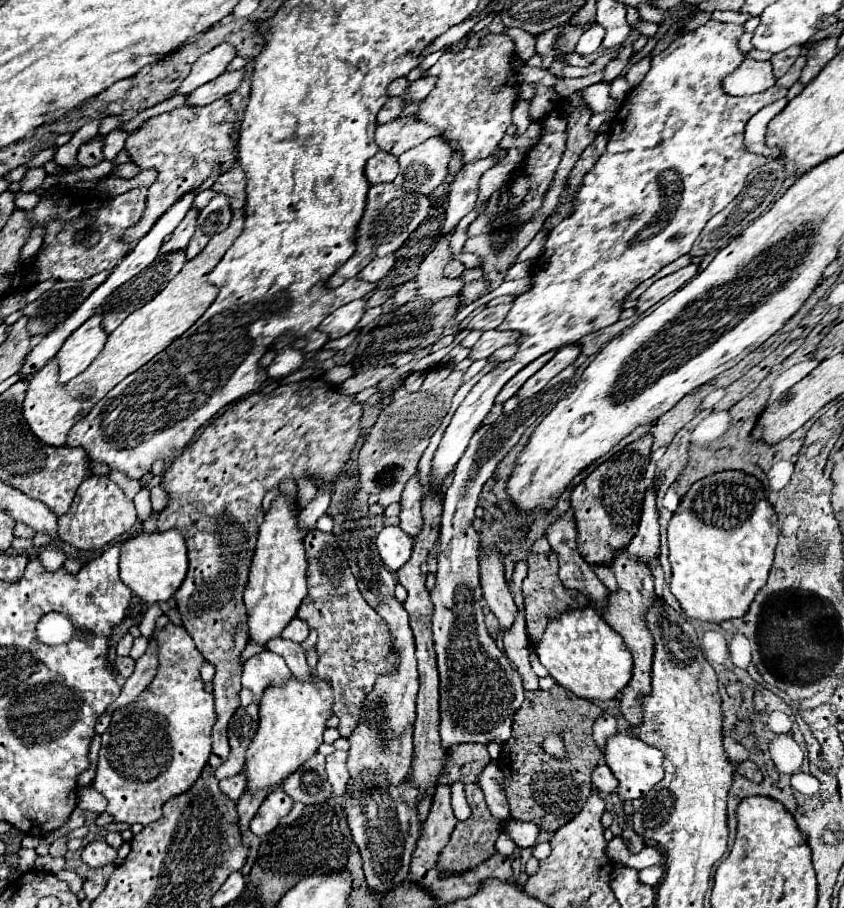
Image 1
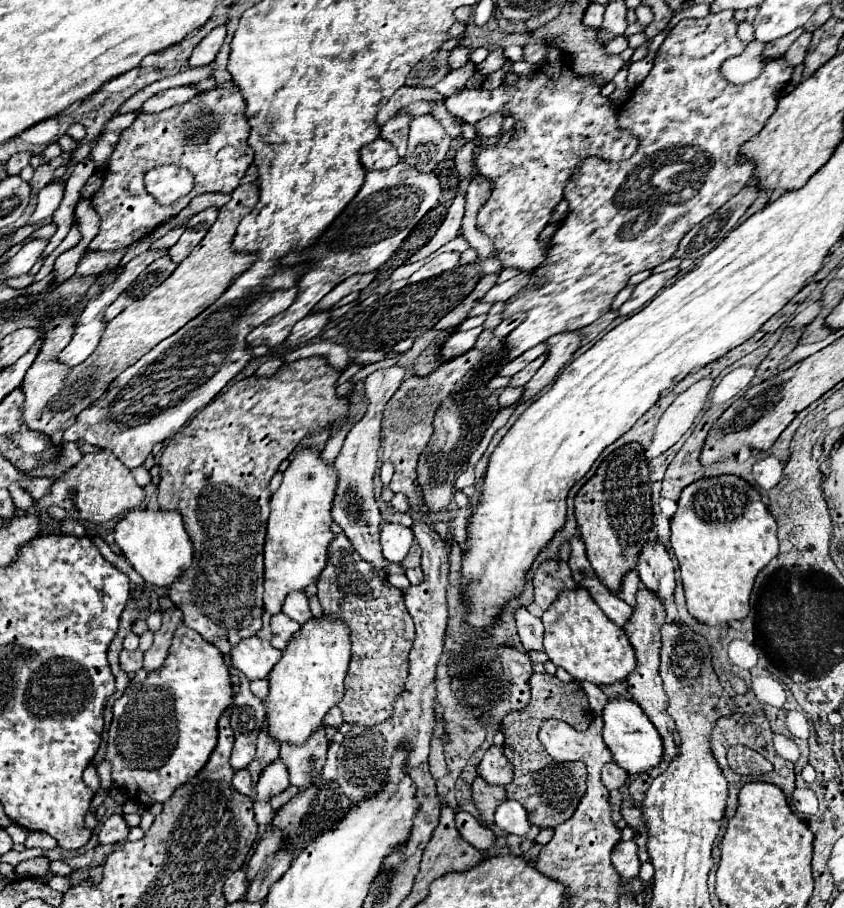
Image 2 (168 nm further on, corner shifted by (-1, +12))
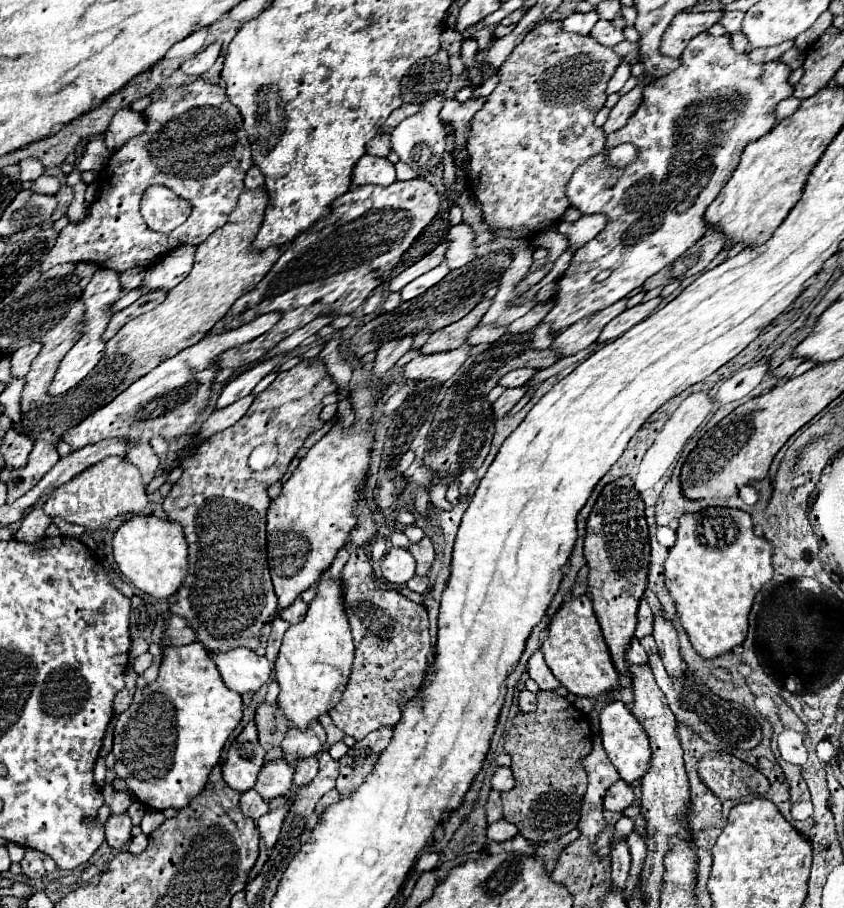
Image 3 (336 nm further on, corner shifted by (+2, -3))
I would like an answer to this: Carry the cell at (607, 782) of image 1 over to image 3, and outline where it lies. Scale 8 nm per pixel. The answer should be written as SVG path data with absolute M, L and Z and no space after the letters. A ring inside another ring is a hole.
M620 779L618 783L614 783L614 785L608 789L608 793L606 793L606 797L604 797L604 809L622 813L626 807L632 805L632 801L634 801L634 791L632 791L632 787L630 787L626 781Z

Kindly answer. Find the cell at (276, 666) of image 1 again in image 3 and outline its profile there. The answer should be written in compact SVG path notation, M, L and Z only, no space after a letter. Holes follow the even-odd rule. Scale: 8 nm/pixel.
M232 649L208 655L216 663L226 687L236 693L258 691L270 681L272 663L266 657L258 657L252 649Z

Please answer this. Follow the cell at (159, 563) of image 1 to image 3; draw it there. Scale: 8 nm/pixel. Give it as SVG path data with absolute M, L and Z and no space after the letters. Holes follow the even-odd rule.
M132 515L116 531L112 551L120 573L134 587L156 599L172 597L188 573L188 545L182 535L182 527L176 521L154 515Z

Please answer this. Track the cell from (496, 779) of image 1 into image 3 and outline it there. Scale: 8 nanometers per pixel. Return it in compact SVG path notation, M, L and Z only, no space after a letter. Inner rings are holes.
M498 767L498 771L492 777L492 789L498 791L508 791L514 787L514 775L510 767Z

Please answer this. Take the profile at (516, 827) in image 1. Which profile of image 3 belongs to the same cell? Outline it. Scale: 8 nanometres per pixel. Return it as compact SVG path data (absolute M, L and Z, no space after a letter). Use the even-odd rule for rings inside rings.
M506 819L488 825L488 839L498 841L498 843L500 843L500 841L508 841L508 839L512 839L516 833L518 833L516 827L514 827L512 823L508 823Z

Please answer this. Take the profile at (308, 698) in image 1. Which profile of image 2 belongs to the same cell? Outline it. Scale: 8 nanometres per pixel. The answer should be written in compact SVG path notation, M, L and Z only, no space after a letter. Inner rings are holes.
M309 620L301 626L283 658L269 672L269 694L265 698L267 708L267 732L283 744L301 746L321 724L325 714L343 698L343 678L351 658L349 628L343 622Z

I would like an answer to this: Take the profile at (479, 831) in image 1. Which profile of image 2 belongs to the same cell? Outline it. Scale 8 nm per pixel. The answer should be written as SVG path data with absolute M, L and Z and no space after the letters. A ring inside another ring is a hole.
M475 778L475 782L473 782L473 802L475 802L485 826L493 826L493 814L503 800L505 800L505 788L489 786L483 778Z

